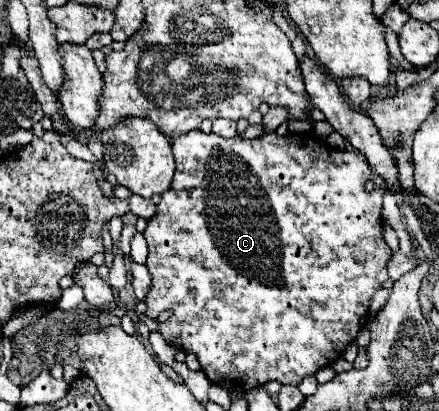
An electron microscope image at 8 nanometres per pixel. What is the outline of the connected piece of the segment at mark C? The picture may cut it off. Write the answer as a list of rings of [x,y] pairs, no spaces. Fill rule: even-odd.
[[[192,130],[192,134],[182,134],[180,138],[174,138],[172,150],[176,156],[174,180],[170,184],[170,190],[162,194],[158,212],[154,218],[148,220],[148,228],[144,232],[150,248],[146,266],[152,274],[152,290],[146,298],[146,316],[156,320],[162,312],[170,312],[170,316],[160,322],[160,334],[164,336],[164,340],[178,350],[194,352],[212,384],[238,392],[252,390],[270,380],[296,386],[304,376],[316,374],[316,370],[338,360],[346,346],[354,342],[358,332],[366,326],[370,300],[382,288],[382,282],[388,280],[386,264],[392,256],[392,250],[382,238],[380,210],[386,184],[382,178],[372,174],[372,168],[368,166],[364,154],[354,150],[332,150],[332,146],[320,142],[320,138],[312,138],[312,134],[276,136],[272,132],[254,140],[242,140],[240,136],[224,140],[216,134],[204,134],[200,130]],[[368,180],[378,184],[372,192],[366,190]]]

